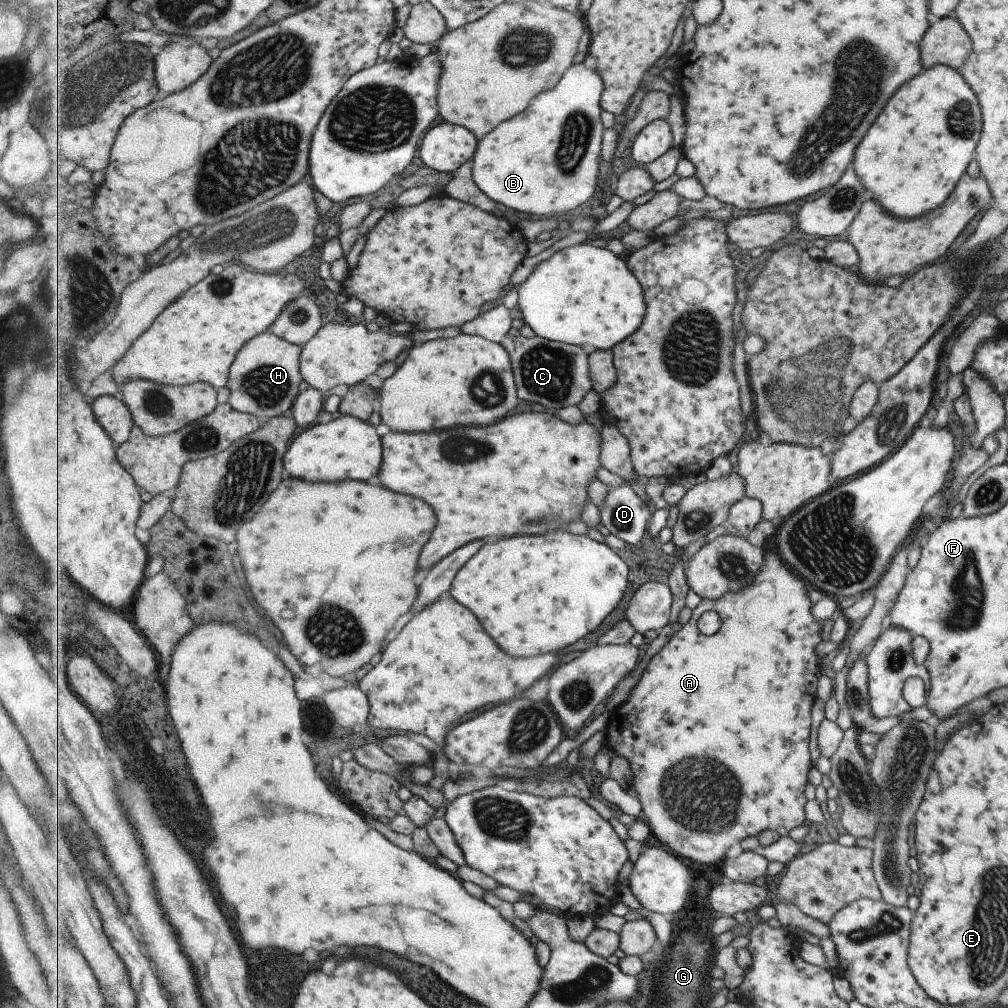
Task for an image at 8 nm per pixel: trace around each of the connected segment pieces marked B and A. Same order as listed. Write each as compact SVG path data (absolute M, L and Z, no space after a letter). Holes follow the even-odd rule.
M578 63L572 65L568 72L563 76L560 84L551 91L543 92L531 107L527 111L521 112L516 115L514 119L507 120L502 123L495 131L492 131L486 138L480 141L480 147L475 158L474 170L475 181L479 184L479 187L491 198L498 206L508 206L512 210L518 210L518 212L527 212L528 214L534 214L534 216L560 216L564 214L570 214L572 210L580 208L582 204L586 204L590 198L594 198L596 190L598 190L598 182L600 182L600 164L602 164L602 150L604 150L604 120L602 120L602 96L607 91L606 82L603 76L598 74L598 70L594 68L588 68L586 64Z
M780 552L768 553L767 559L763 564L757 579L754 580L749 587L743 588L738 592L730 591L728 595L716 600L703 599L701 601L701 603L693 610L693 616L689 622L683 625L679 631L676 631L669 640L669 643L659 650L651 660L646 670L643 672L643 676L639 680L639 683L631 692L628 700L611 712L610 723L606 728L610 742L608 746L611 747L616 754L626 757L631 762L634 776L629 779L628 784L631 788L635 789L638 794L638 798L643 804L643 817L648 820L652 834L656 834L655 836L658 840L668 844L671 850L681 858L690 858L690 860L694 860L694 862L706 865L720 864L726 860L726 854L728 854L728 850L730 850L731 846L734 848L736 844L740 844L742 840L746 840L746 838L750 838L750 836L759 837L764 831L776 831L783 837L788 837L794 828L798 828L798 826L802 826L802 824L805 824L806 822L806 804L809 803L808 796L806 796L806 790L808 790L808 784L810 784L810 772L812 772L812 767L814 766L814 764L812 764L812 752L810 752L810 746L812 746L812 744L810 744L810 738L812 738L812 708L814 708L814 702L816 702L816 682L818 682L818 656L816 656L816 646L822 642L822 626L820 626L820 622L816 620L816 616L814 616L814 612L812 612L812 610L814 610L814 602L812 602L813 588L814 584L810 583L808 579L802 578L802 576L792 568L792 565L788 564L786 560L782 558ZM708 610L715 610L718 612L723 621L721 629L713 635L702 634L702 632L700 632L700 628L698 628L698 620L700 620L700 618L702 618L702 614L706 614Z

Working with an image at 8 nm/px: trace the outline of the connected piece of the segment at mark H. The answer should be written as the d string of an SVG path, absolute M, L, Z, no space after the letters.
M268 331L251 340L240 351L232 367L229 388L232 392L228 402L243 413L252 413L270 420L286 414L303 392L300 390L305 378L302 368L304 347L295 345Z

